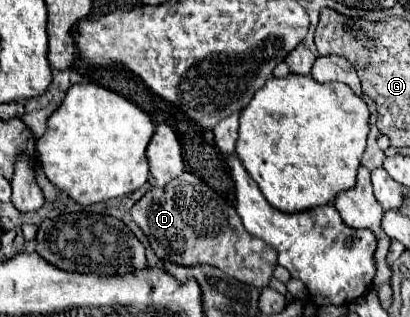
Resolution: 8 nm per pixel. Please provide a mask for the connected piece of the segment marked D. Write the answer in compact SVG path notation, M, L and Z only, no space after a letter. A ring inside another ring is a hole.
M190 172L180 174L178 178L168 182L164 188L148 190L132 206L132 218L142 228L142 232L148 236L148 242L150 242L154 254L162 262L178 262L182 266L212 264L212 266L218 266L222 272L230 274L232 278L238 278L238 280L242 280L246 284L258 286L258 288L266 288L268 286L268 280L270 280L270 276L274 272L274 266L278 264L276 250L272 246L268 246L266 242L250 236L244 230L234 206L230 206L220 194L216 194L210 186L206 186L202 180L198 180Z

